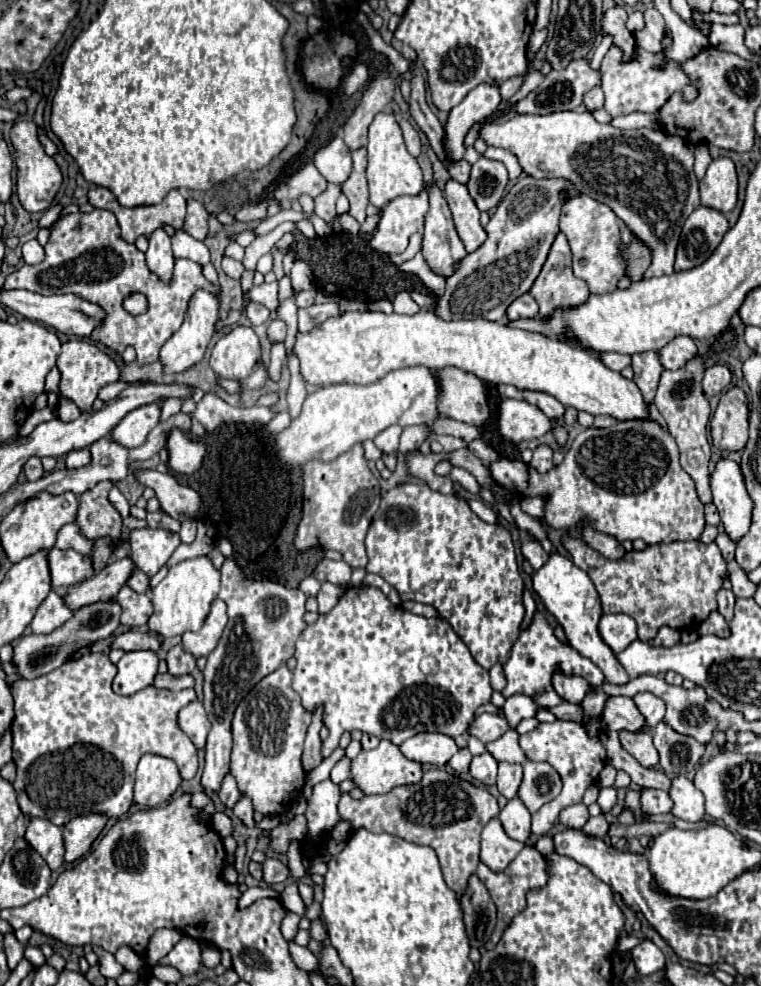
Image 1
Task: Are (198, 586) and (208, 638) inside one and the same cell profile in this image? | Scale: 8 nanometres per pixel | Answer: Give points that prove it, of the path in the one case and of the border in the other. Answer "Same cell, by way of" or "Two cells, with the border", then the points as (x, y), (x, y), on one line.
Two cells, with the border (179, 639), (186, 632), (196, 631), (202, 628), (204, 622), (206, 621), (206, 618), (208, 617), (208, 614), (210, 613), (212, 602), (218, 597)

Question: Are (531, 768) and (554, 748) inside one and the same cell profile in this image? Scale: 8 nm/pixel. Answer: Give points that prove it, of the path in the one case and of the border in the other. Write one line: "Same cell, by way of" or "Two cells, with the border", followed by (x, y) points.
Two cells, with the border (528, 760), (547, 762), (558, 772), (562, 779), (560, 795), (550, 803), (542, 806), (534, 815), (531, 815)

